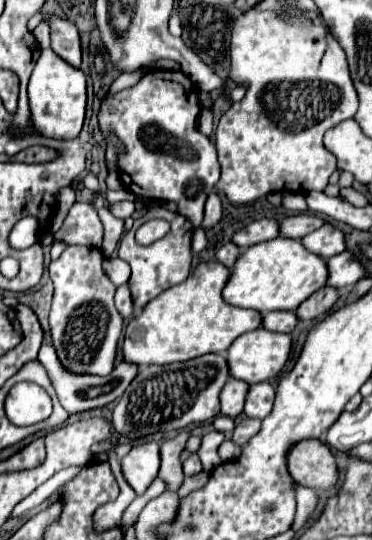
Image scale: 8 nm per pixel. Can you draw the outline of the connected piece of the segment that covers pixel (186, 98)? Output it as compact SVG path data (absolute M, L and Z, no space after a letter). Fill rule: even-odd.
M155 68L151 70L151 74L143 74L143 78L135 86L103 100L99 112L99 126L103 136L107 136L107 132L113 130L117 138L125 144L125 156L121 158L119 164L121 170L119 176L123 186L141 198L175 202L177 212L183 214L195 228L201 226L205 200L213 192L215 182L219 180L215 142L199 132L197 128L199 112L201 112L201 100L199 90L193 86L193 82L179 70L163 70L163 68Z

